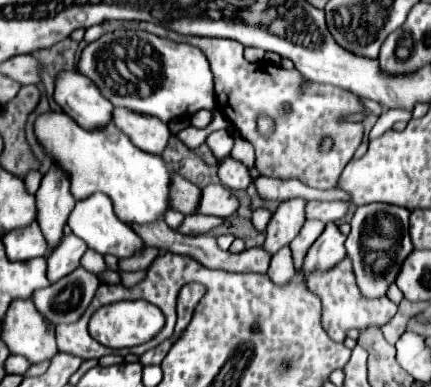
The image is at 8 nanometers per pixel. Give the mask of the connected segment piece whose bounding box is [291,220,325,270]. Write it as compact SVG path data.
M307 220L301 228L301 232L297 234L297 238L291 242L291 250L293 250L293 260L295 260L295 268L301 268L301 262L305 258L307 248L317 240L317 236L321 234L321 230L325 230L325 222L321 220Z

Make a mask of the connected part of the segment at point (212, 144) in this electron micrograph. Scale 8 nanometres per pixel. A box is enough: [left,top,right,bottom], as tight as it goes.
[207,130,235,158]

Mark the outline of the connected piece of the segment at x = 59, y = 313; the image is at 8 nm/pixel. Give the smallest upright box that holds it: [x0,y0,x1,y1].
[31,268,101,324]

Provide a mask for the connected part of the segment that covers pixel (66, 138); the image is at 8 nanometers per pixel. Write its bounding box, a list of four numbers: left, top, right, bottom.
[35,112,171,224]

